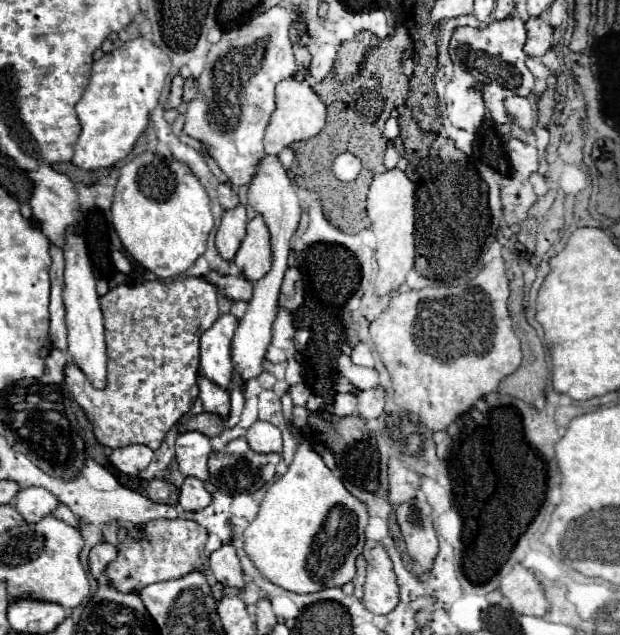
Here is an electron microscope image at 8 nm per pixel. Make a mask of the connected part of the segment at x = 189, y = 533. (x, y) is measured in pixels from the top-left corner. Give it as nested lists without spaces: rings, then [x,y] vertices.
[[[154,519],[138,529],[138,533],[140,539],[134,539],[128,535],[126,527],[118,529],[118,557],[104,569],[110,587],[122,593],[140,593],[150,583],[180,579],[192,571],[200,571],[208,559],[204,547],[208,531],[192,519]]]

